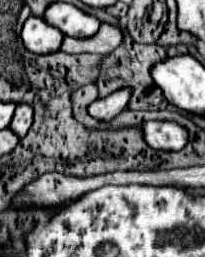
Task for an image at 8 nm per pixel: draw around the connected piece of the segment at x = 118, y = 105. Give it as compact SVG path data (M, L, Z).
M114 92L114 96L110 96L110 98L102 98L102 100L92 102L88 106L88 112L92 118L108 122L108 120L116 118L126 108L128 98L130 98L130 92Z

